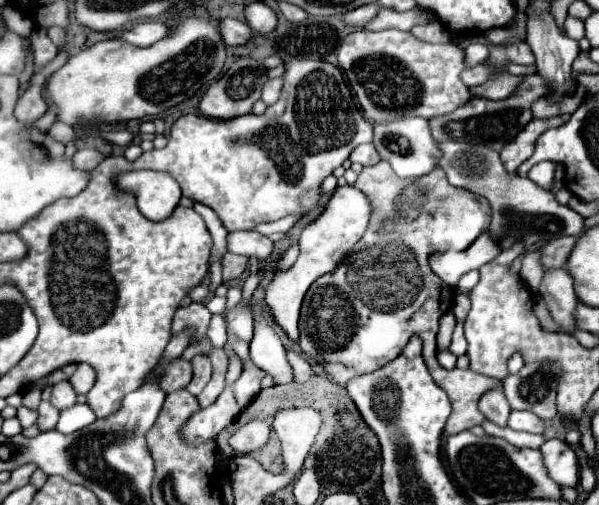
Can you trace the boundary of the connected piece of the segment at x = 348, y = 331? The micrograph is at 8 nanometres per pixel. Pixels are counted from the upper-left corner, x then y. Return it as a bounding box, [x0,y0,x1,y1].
[299,161,501,437]

